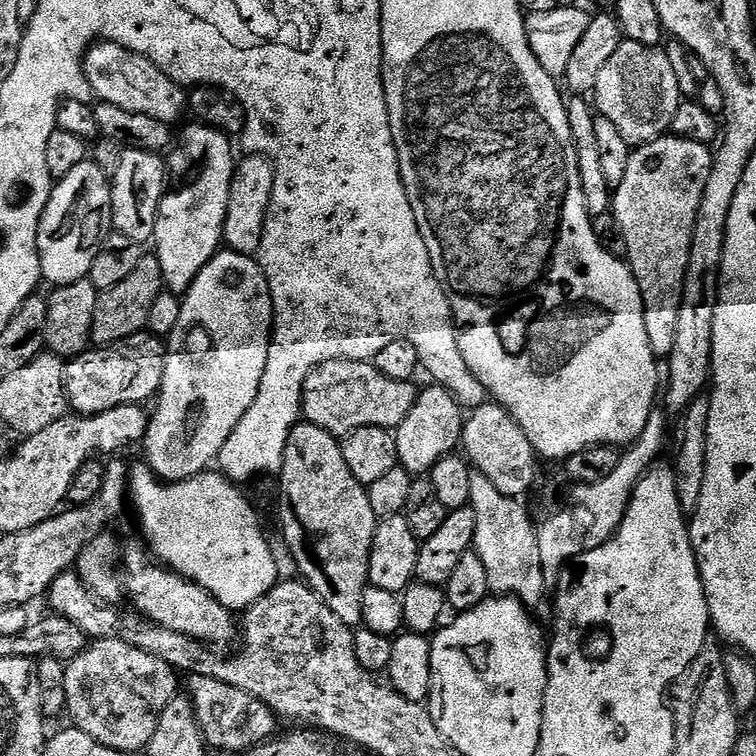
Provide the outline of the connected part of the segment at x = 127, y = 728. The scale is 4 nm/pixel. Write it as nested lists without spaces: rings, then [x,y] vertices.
[[[113,638],[97,640],[85,649],[81,656],[67,661],[64,670],[64,703],[67,715],[72,715],[71,723],[80,728],[90,738],[94,738],[102,746],[110,750],[118,750],[121,754],[128,752],[143,753],[158,730],[162,712],[168,703],[178,695],[176,688],[178,673],[162,658],[149,652],[130,646],[126,640]]]

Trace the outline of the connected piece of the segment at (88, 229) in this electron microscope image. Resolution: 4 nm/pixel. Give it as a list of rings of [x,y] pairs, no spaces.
[[[91,159],[83,160],[66,178],[55,181],[52,197],[48,199],[46,210],[38,226],[38,250],[40,251],[40,274],[52,286],[73,284],[85,279],[94,266],[94,258],[98,258],[104,244],[108,241],[112,228],[112,186],[109,173],[103,172]]]

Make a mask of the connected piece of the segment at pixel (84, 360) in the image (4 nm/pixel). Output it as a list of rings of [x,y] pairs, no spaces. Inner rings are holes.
[[[151,334],[132,336],[115,346],[96,346],[75,357],[68,376],[68,402],[78,416],[98,416],[127,404],[143,405],[159,393],[164,377],[166,344]]]

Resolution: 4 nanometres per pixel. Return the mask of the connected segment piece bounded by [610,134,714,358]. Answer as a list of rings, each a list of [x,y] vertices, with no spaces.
[[[665,134],[649,144],[639,145],[629,155],[626,174],[622,182],[614,188],[610,216],[611,219],[616,219],[616,224],[624,235],[624,248],[628,251],[626,263],[631,268],[632,276],[638,282],[638,290],[642,294],[648,337],[652,343],[652,353],[657,358],[667,357],[672,350],[672,336],[675,335],[678,326],[694,226],[708,180],[714,175],[711,151],[713,152],[713,149],[709,145],[700,141],[688,140],[684,136],[675,134]]]

